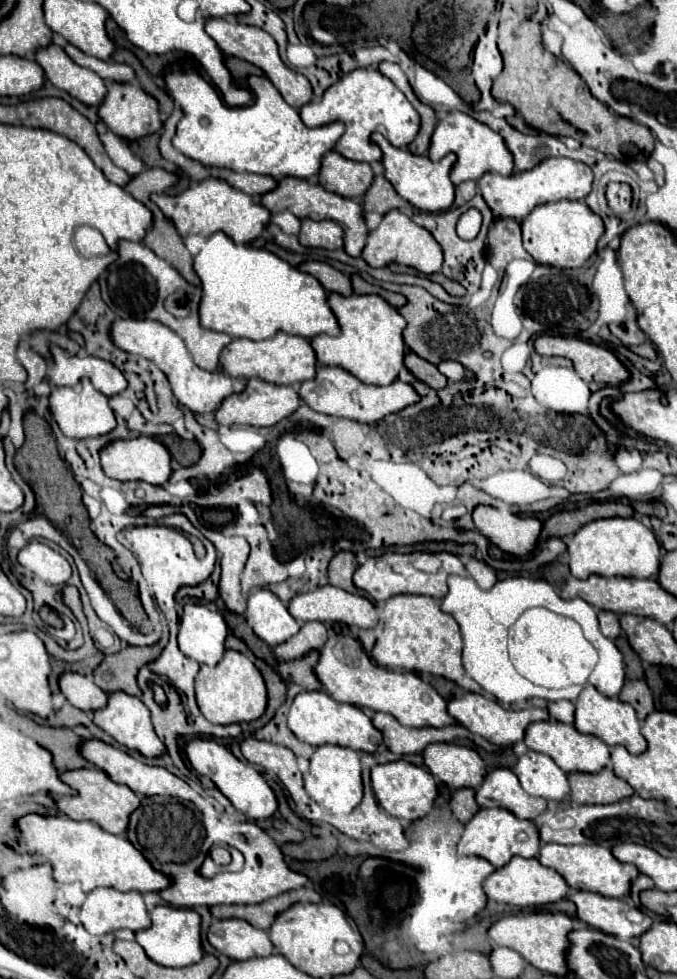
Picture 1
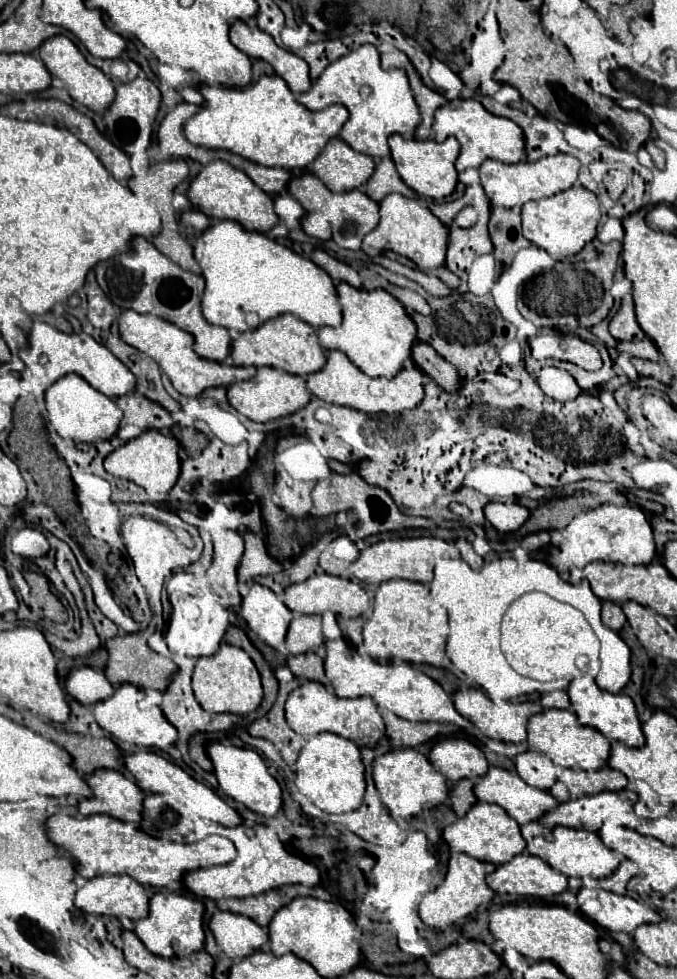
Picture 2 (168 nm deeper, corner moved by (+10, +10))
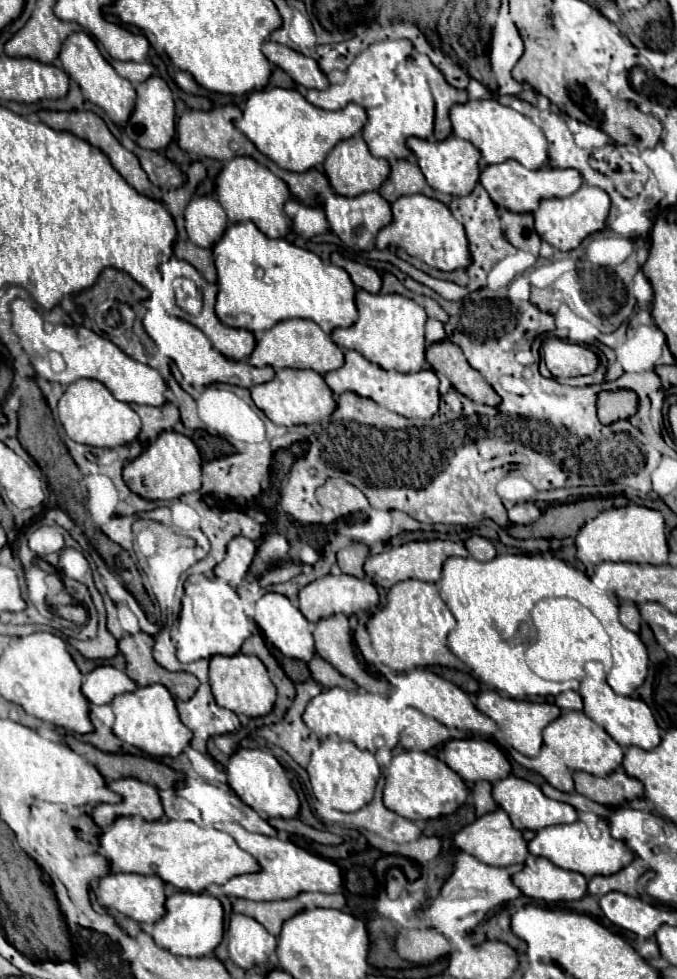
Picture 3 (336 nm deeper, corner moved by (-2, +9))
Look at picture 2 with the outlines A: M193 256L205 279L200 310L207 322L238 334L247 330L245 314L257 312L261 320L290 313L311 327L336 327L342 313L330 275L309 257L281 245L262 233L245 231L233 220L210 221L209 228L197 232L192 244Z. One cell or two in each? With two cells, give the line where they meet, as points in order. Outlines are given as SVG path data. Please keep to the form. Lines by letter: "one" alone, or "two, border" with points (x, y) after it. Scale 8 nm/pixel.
A: one

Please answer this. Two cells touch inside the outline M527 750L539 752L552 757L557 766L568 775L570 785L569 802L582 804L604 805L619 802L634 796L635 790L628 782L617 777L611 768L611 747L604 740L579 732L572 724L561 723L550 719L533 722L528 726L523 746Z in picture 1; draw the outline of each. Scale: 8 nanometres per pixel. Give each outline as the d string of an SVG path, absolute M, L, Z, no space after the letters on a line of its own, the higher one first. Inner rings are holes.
M550 719L533 722L528 726L523 746L527 744L527 750L539 752L552 757L557 766L565 774L582 772L585 774L596 774L603 768L611 767L611 747L604 740L579 732L572 724L561 723L558 720Z
M611 767L603 768L596 774L575 772L568 775L570 785L569 802L604 805L619 802L634 796L635 790L628 782L617 777Z

